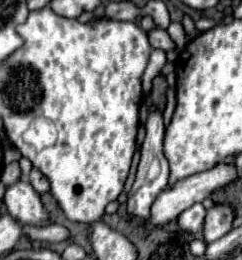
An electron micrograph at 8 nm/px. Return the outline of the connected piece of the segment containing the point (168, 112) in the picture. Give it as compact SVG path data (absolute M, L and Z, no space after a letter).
M168 88L166 92L166 106L163 112L164 125L168 125L172 119L176 107L176 89Z

